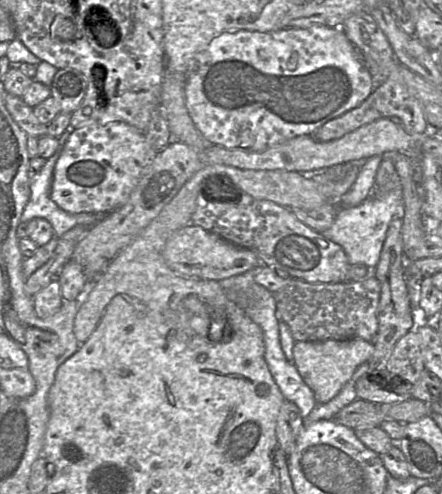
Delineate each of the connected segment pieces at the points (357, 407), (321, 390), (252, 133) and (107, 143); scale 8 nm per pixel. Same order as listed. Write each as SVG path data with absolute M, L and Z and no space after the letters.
M356 399L342 408L336 414L334 420L356 432L380 426L386 419L378 405L362 399Z
M357 337L341 341L295 342L293 347L293 363L304 382L313 391L317 404L324 404L340 392L358 366L369 362L374 349L372 343Z
M313 26L273 32L227 32L213 39L186 75L185 102L196 128L211 144L258 152L294 137L314 135L326 122L362 104L376 83L340 28Z
M96 122L71 129L53 171L51 199L72 214L105 214L124 205L157 156L141 131L123 122Z

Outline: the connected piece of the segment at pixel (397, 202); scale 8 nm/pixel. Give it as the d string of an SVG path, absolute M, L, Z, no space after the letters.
M372 157L365 161L355 183L341 196L337 205L343 207L336 214L332 225L322 233L338 244L346 253L350 264L364 265L372 273L379 261L391 222L404 217L403 190L399 185L379 196L375 196L376 176L385 157Z

